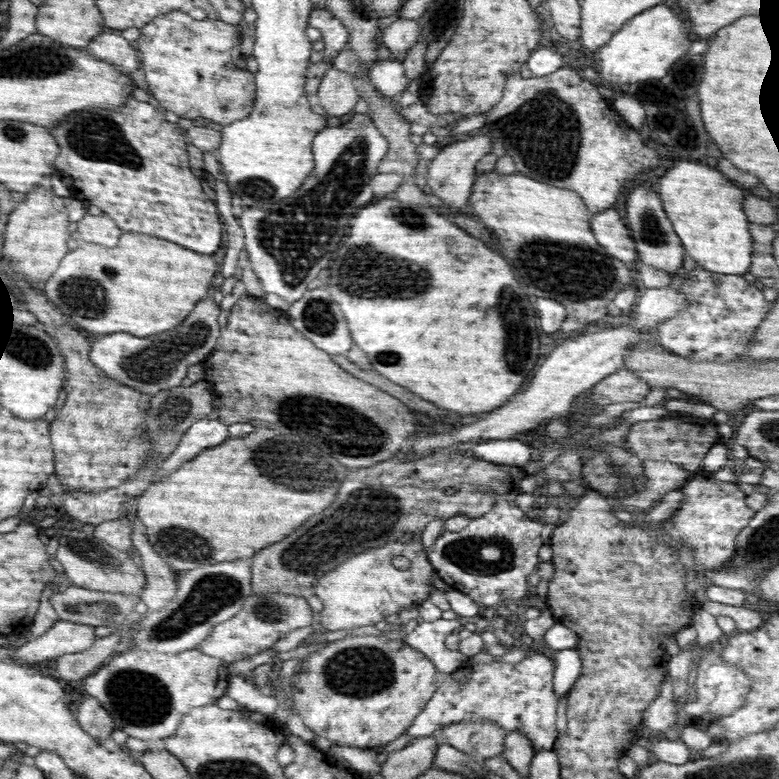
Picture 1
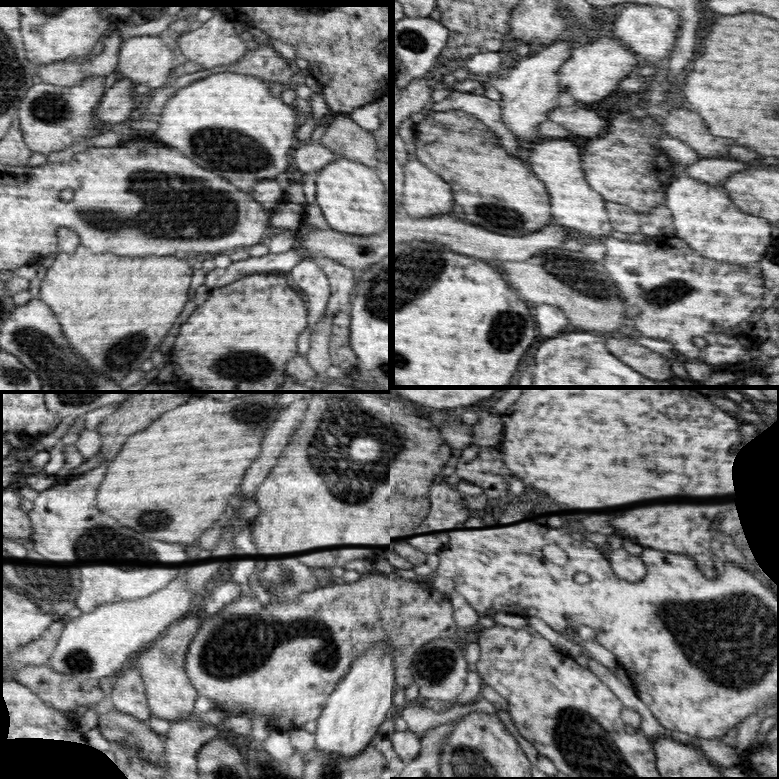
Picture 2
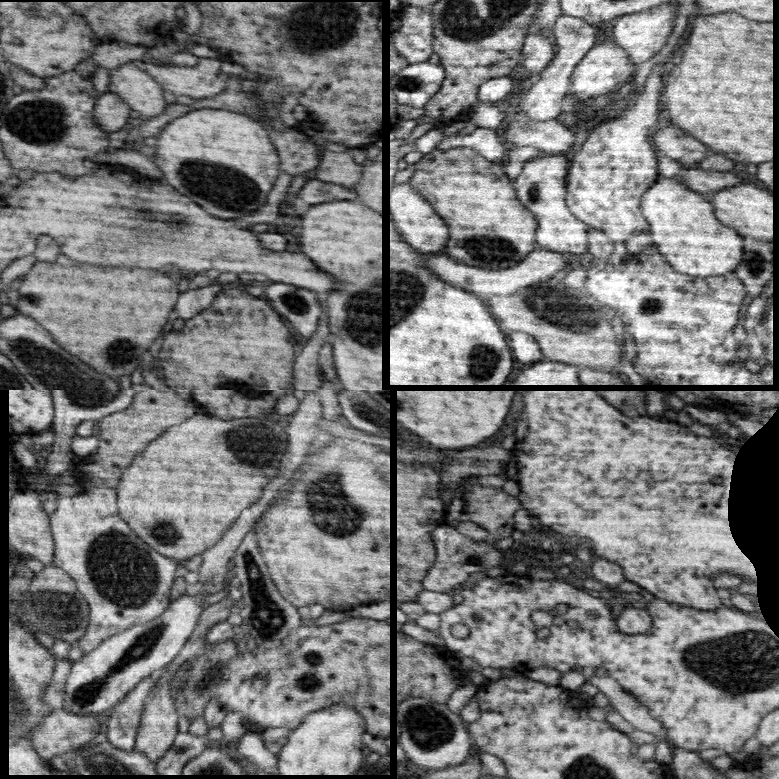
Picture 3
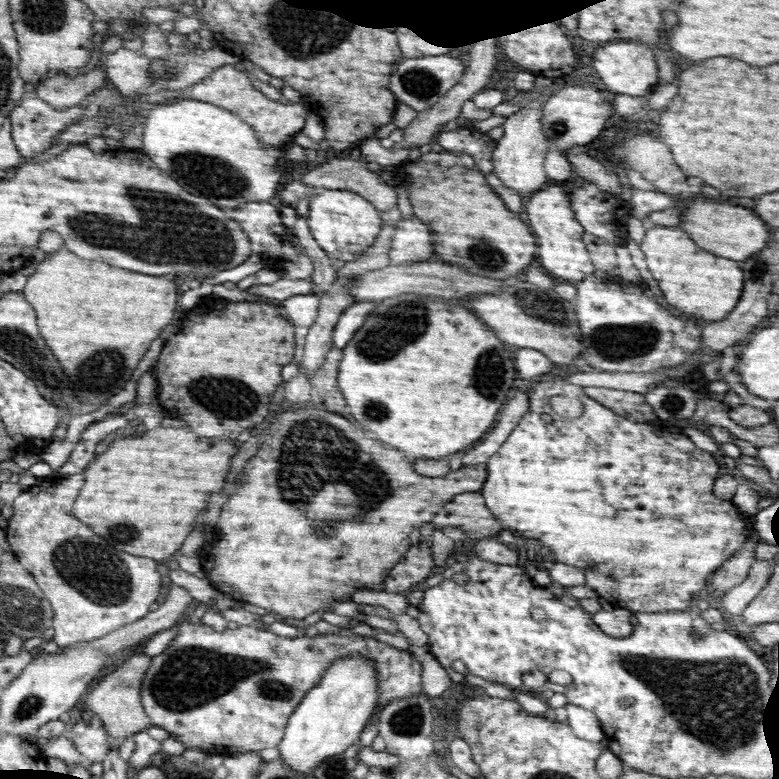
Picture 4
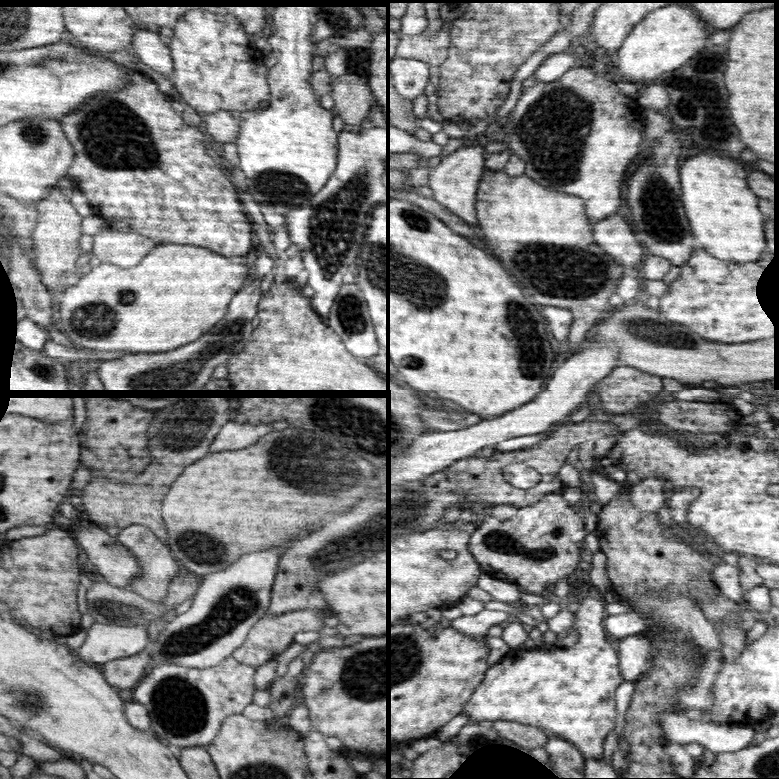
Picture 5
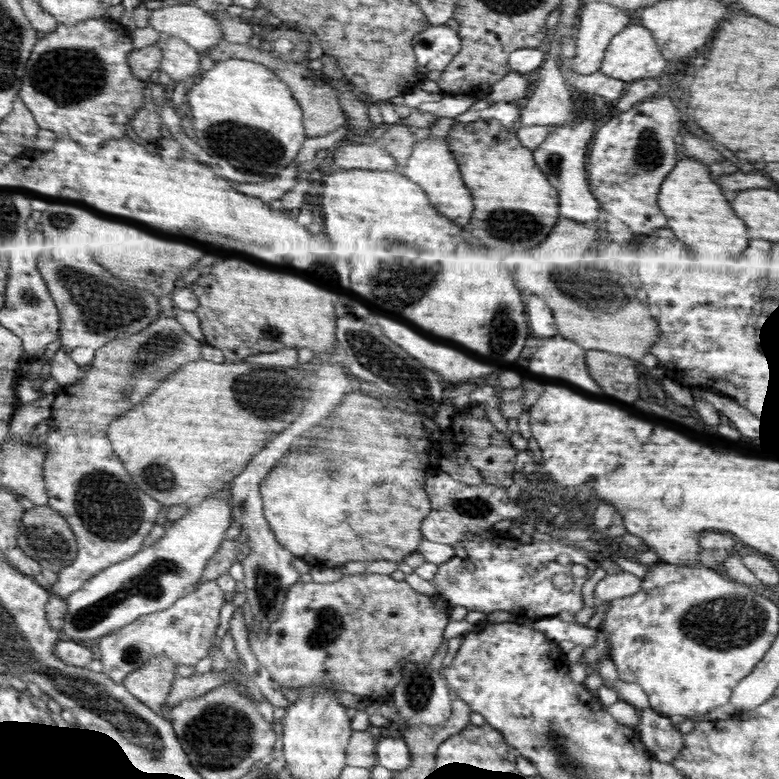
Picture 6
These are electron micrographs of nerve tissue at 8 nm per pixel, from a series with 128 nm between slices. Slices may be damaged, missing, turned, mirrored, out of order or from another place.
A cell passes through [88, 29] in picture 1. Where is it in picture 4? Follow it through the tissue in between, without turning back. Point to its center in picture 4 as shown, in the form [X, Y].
[53, 26]

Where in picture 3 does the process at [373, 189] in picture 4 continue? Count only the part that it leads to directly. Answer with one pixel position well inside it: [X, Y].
[335, 168]

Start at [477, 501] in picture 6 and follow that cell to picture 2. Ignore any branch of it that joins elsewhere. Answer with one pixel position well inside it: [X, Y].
[446, 508]

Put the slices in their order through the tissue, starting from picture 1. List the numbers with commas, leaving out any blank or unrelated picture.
1, 5, 6, 3, 2, 4

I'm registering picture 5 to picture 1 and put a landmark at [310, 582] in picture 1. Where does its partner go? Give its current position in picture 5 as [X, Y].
[334, 587]

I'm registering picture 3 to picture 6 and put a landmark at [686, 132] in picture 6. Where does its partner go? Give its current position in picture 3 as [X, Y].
[673, 136]

